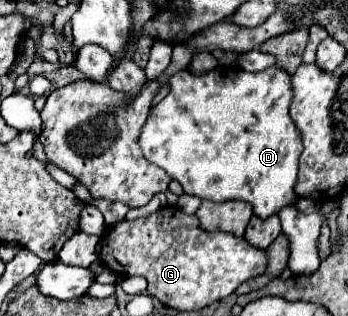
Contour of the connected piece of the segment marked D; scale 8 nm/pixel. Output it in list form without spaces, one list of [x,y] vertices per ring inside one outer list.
[[[277,66],[265,68],[265,70],[255,72],[255,74],[245,72],[241,68],[227,68],[227,70],[225,68],[215,68],[215,70],[211,70],[211,72],[202,76],[191,74],[189,70],[181,70],[169,80],[169,84],[171,84],[171,92],[157,106],[151,108],[149,118],[147,118],[145,126],[141,128],[139,146],[143,150],[143,156],[149,162],[163,168],[173,180],[177,180],[183,186],[183,192],[187,192],[187,194],[195,194],[195,196],[199,196],[203,200],[213,200],[213,202],[243,200],[243,202],[253,204],[255,214],[261,216],[261,218],[269,218],[271,214],[277,214],[285,204],[295,200],[293,186],[295,186],[295,180],[297,180],[297,164],[299,164],[303,144],[301,144],[301,132],[295,126],[295,122],[291,120],[291,116],[289,116],[289,106],[291,106],[291,100],[293,100],[293,84],[291,84],[291,74],[289,72],[285,72],[285,70],[277,68]]]

